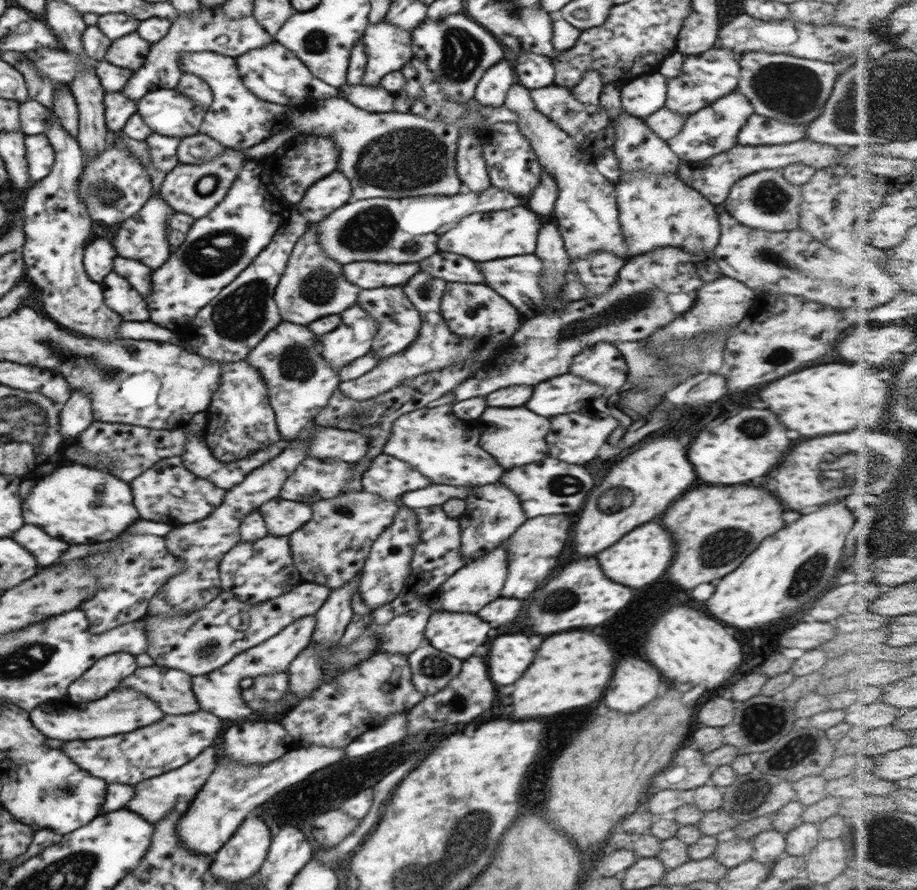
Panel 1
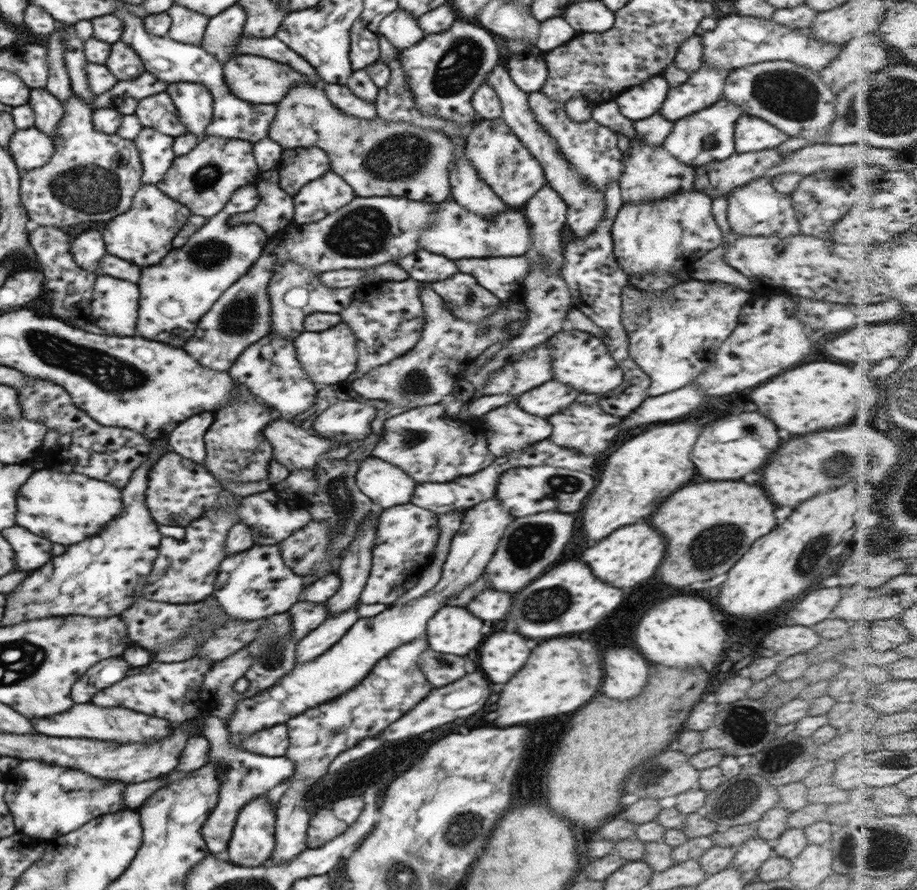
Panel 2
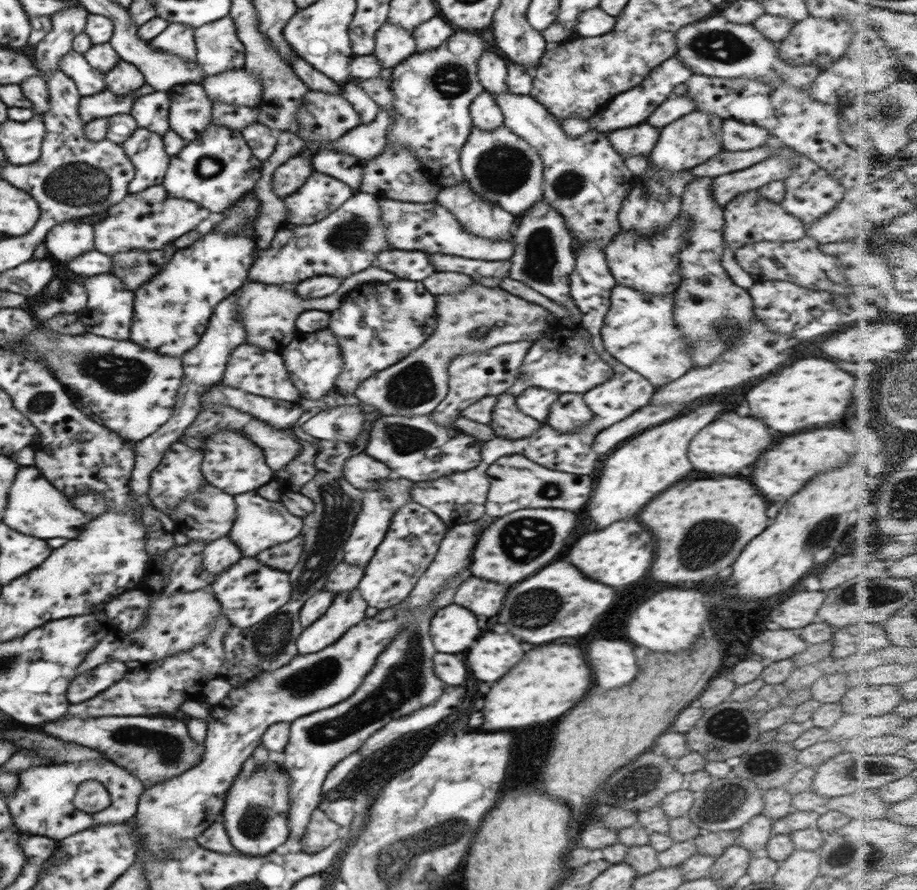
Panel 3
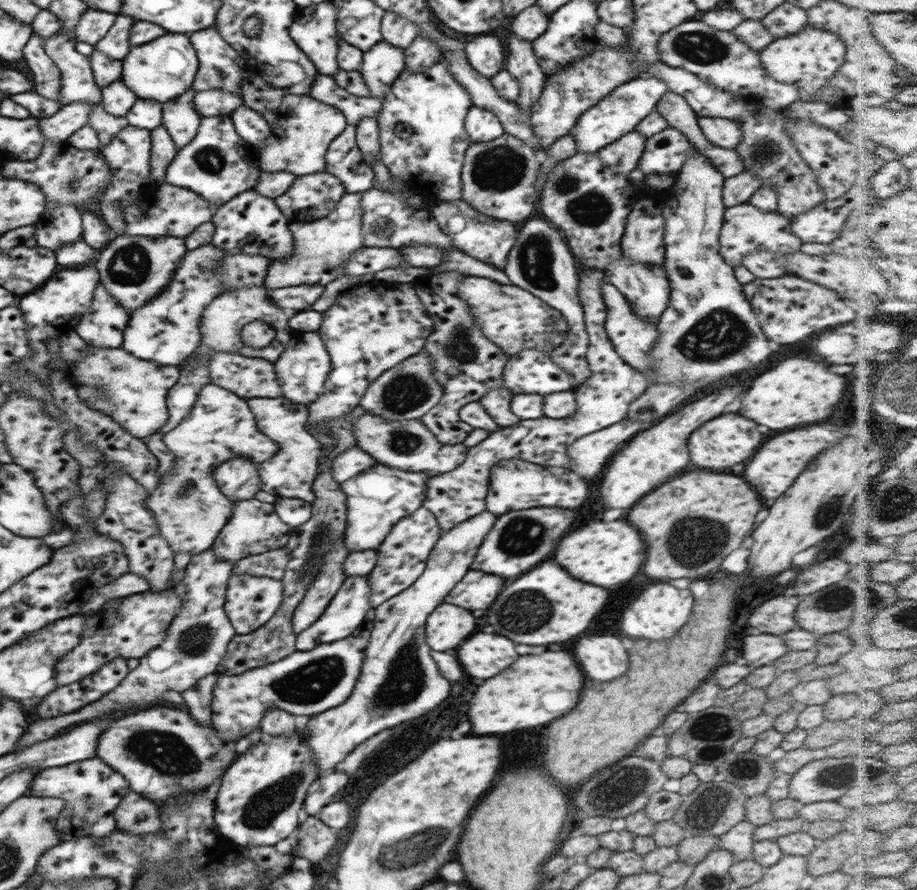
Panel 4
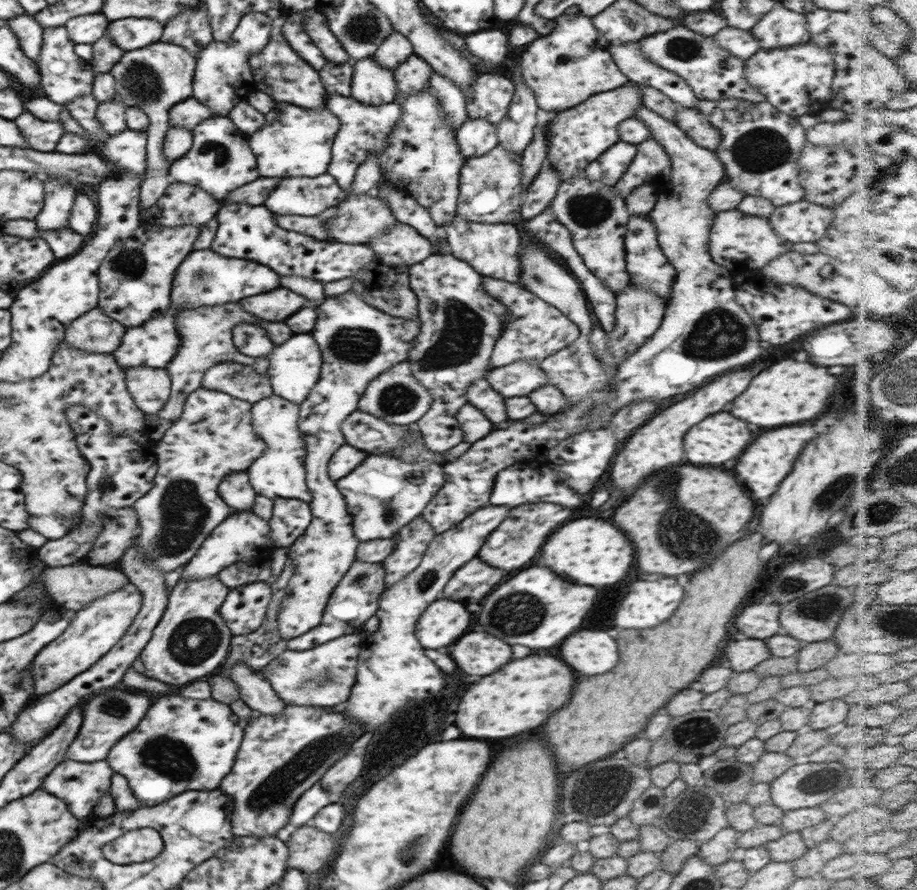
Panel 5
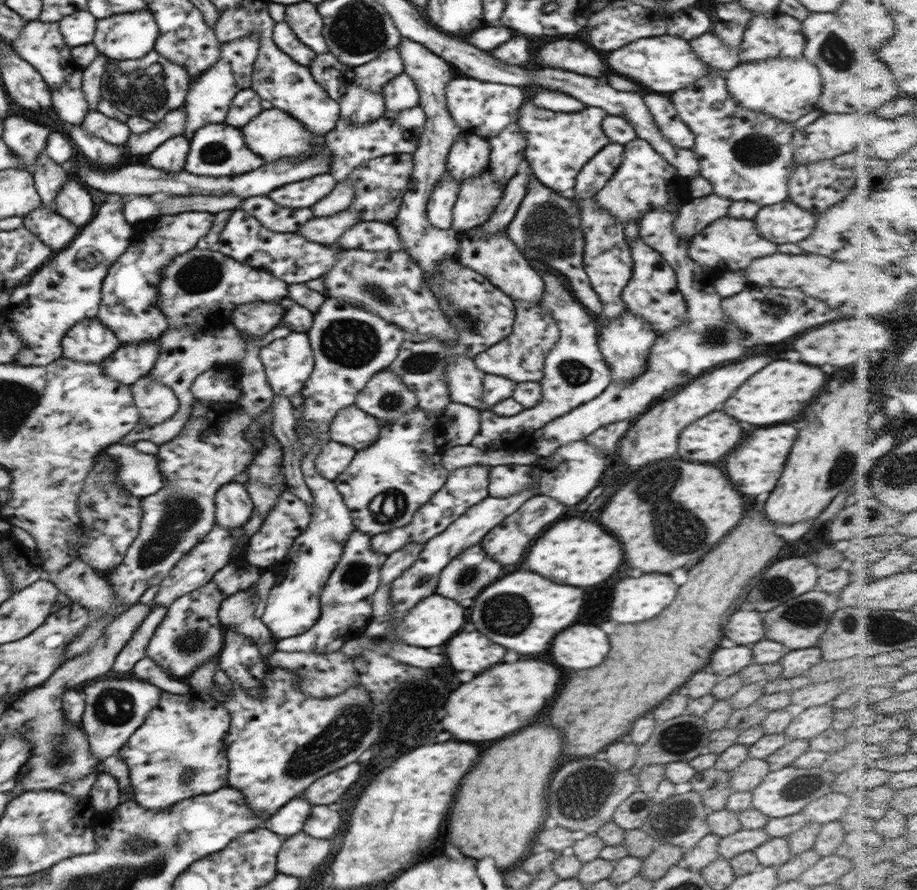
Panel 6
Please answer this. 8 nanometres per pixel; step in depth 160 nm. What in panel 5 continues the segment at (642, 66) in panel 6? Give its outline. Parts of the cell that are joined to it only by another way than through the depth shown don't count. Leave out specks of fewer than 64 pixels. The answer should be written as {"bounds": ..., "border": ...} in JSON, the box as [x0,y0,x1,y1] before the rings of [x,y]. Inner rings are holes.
{"bounds":[638,24,765,103],"border":[[[677,24],[670,30],[644,37],[638,44],[640,50],[644,50],[643,57],[646,60],[680,76],[690,88],[693,88],[692,92],[697,98],[724,100],[732,97],[754,103],[765,100],[765,96],[757,92],[753,86],[749,86],[745,79],[745,61],[729,54],[711,36],[692,32],[685,26]]]}

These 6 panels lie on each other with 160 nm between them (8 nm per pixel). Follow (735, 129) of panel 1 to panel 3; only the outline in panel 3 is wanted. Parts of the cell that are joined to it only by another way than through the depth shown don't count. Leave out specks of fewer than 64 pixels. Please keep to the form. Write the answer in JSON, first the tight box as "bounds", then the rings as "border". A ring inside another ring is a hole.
{"bounds":[650,111,724,172],"border":[[[692,111],[661,128],[658,140],[650,153],[650,162],[658,168],[680,172],[702,164],[723,151],[720,144],[721,122],[724,118],[709,112]]]}

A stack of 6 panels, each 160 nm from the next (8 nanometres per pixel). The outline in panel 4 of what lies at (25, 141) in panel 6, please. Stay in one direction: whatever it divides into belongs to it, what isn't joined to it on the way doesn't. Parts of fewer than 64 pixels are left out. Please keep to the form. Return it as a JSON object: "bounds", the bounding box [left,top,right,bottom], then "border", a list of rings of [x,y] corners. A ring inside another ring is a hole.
{"bounds":[38,101,98,144],"border":[[[89,101],[73,102],[66,104],[52,116],[38,119],[39,129],[42,136],[49,142],[63,144],[71,134],[87,124],[87,118],[91,108],[98,104],[90,104]]]}

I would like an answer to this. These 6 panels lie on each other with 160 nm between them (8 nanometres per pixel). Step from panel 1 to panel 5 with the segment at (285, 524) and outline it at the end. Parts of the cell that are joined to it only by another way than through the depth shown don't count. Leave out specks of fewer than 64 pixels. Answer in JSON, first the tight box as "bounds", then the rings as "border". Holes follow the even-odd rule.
{"bounds":[181,509,272,580],"border":[[[252,509],[236,511],[224,519],[204,539],[195,555],[185,564],[181,578],[202,580],[217,575],[221,570],[235,562],[255,561],[257,554],[264,548],[272,548],[269,538],[269,521],[263,520],[253,513]]]}

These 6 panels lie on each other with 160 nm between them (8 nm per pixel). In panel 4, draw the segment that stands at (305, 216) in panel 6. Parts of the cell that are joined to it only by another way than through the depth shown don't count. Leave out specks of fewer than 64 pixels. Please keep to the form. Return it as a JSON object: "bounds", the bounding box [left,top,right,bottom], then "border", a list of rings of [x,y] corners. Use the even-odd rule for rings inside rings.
{"bounds":[265,193,364,289],"border":[[[346,193],[337,206],[326,216],[310,223],[292,222],[289,224],[294,251],[288,259],[271,261],[268,265],[268,276],[265,278],[266,288],[281,289],[304,284],[324,286],[344,275],[341,264],[350,258],[350,253],[364,247],[362,224],[362,194]]]}

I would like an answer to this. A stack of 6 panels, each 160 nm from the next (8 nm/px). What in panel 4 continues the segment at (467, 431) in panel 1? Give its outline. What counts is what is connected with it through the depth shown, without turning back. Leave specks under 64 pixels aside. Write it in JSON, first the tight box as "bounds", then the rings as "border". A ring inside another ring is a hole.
{"bounds":[354,413,469,477],"border":[[[365,413],[354,421],[354,436],[358,448],[367,452],[378,463],[408,472],[427,472],[430,477],[438,476],[460,466],[469,448],[460,444],[442,444],[433,435],[434,430],[424,426],[421,419],[390,421],[381,416]]]}

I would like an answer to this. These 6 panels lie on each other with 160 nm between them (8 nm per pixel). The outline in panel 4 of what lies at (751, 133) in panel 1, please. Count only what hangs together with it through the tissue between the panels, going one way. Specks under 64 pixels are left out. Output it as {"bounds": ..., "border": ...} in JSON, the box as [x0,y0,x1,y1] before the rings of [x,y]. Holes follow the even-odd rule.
{"bounds":[697,117,741,149],"border":[[[697,117],[705,139],[718,148],[733,149],[741,141],[740,125],[732,119],[720,117]]]}

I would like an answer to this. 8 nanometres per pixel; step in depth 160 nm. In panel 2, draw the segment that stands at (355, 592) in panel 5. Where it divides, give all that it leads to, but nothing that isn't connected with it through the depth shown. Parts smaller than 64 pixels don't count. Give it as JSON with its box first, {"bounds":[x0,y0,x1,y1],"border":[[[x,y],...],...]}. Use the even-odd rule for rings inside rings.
{"bounds":[295,603,360,665],"border":[[[359,603],[353,604],[344,612],[328,615],[320,626],[301,638],[295,650],[295,665],[308,664],[308,661],[316,660],[336,644],[359,619],[360,616],[357,613]]]}

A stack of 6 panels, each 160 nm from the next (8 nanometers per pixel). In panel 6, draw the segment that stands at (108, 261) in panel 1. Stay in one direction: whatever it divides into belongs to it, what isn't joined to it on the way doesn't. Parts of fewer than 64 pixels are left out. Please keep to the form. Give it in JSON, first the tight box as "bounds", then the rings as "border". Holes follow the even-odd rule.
{"bounds":[31,152,71,211],"border":[[[42,152],[32,165],[31,173],[41,199],[41,206],[56,211],[56,196],[64,188],[64,184],[71,179],[68,172]]]}

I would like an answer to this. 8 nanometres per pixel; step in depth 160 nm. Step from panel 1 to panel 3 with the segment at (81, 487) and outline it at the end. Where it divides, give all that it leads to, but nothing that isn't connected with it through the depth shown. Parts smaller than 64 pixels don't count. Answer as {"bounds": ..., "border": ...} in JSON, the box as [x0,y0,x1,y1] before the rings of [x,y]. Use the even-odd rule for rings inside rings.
{"bounds":[4,466,106,540],"border":[[[21,466],[15,474],[12,488],[8,492],[8,506],[4,512],[4,524],[18,530],[26,536],[36,536],[42,540],[48,538],[76,538],[95,518],[106,512],[103,494],[91,490],[68,498],[62,490],[54,488],[36,466]]]}

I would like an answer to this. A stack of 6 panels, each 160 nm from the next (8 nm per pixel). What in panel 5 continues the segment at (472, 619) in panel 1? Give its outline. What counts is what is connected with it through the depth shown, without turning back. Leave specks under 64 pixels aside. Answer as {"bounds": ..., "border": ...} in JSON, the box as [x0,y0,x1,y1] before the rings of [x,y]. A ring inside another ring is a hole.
{"bounds":[415,599,470,648],"border":[[[438,599],[429,604],[416,621],[415,635],[422,648],[442,648],[454,644],[470,626],[470,614],[463,604]]]}

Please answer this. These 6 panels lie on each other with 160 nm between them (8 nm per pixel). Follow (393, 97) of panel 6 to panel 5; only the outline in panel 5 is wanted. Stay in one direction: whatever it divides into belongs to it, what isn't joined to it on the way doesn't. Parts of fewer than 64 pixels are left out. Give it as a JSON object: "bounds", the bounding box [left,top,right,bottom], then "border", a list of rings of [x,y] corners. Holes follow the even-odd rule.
{"bounds":[394,53,431,94],"border":[[[415,53],[409,56],[402,64],[394,70],[397,92],[412,94],[427,86],[431,73],[431,66]]]}

